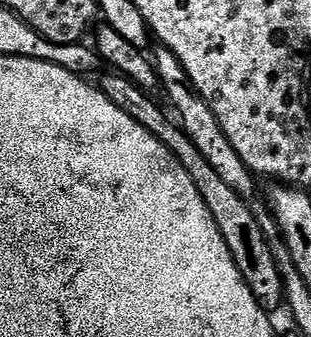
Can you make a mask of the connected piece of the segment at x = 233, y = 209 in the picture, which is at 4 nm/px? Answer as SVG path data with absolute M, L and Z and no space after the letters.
M102 73L99 78L101 79L99 88L103 92L103 96L107 96L107 100L111 100L111 104L115 104L115 108L123 108L123 112L127 112L127 116L131 116L131 120L135 120L135 124L147 128L147 132L156 136L173 153L173 156L181 161L183 168L191 176L191 180L195 180L195 188L199 188L199 196L203 196L207 208L211 208L211 216L215 216L215 224L219 224L219 232L223 232L223 240L227 240L227 248L231 252L247 288L251 288L255 300L265 311L273 312L277 305L280 307L285 301L285 285L281 279L275 256L271 256L267 236L263 236L263 228L259 228L259 220L255 220L249 203L244 202L220 178L219 172L215 172L215 168L211 168L211 164L207 160L203 160L199 148L195 148L195 144L191 144L185 131L172 117L169 119L165 115L166 107L164 105L161 107L153 99L154 95L150 91L140 90L124 74L108 73Z

